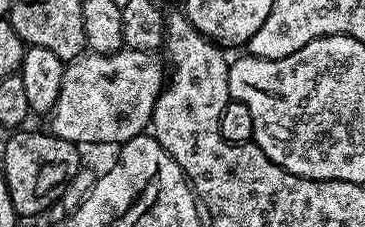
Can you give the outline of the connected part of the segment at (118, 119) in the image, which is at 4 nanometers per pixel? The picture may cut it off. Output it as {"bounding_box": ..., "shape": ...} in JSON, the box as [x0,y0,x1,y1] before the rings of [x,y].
{"bounding_box":[47,49,166,147],"shape":[[[137,49],[120,50],[120,73],[106,73],[106,67],[112,67],[112,53],[85,52],[67,62],[64,66],[62,91],[54,103],[51,113],[47,114],[47,128],[58,139],[73,141],[77,147],[84,145],[113,145],[119,147],[145,132],[152,124],[152,112],[158,95],[166,84],[166,65],[156,58],[155,52],[147,53]]]}

